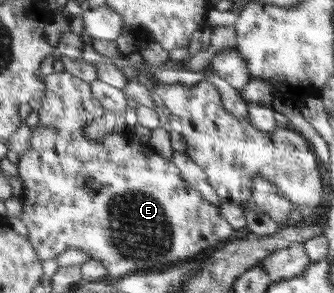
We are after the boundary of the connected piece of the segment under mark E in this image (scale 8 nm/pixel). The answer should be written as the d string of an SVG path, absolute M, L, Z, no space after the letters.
M65 71L49 75L45 82L48 93L38 111L38 124L32 131L29 149L20 154L17 163L25 183L20 219L41 263L67 249L82 249L107 268L107 275L125 277L161 271L201 251L214 252L221 239L233 235L233 228L219 212L221 206L203 199L181 178L173 161L161 157L153 146L139 143L129 132L113 132L99 141L90 141L84 135L84 125L105 113L101 103L93 98L91 83Z

